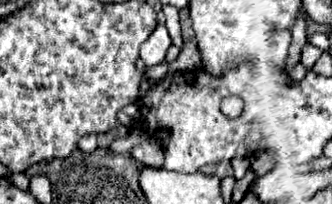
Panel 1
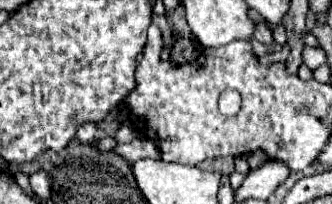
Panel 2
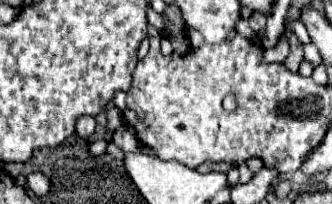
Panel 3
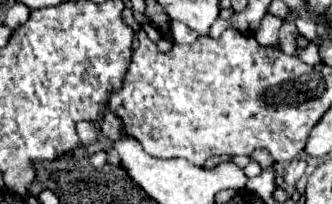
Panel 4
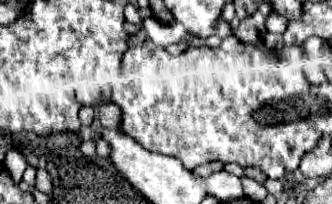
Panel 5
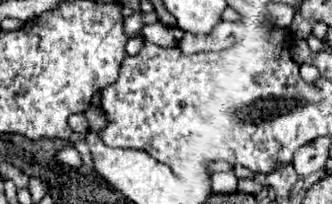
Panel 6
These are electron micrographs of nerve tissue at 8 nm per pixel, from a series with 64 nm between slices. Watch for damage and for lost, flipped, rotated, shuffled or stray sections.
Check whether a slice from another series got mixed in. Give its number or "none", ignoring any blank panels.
none

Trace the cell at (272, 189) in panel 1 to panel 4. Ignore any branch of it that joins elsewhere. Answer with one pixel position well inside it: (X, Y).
(264, 185)

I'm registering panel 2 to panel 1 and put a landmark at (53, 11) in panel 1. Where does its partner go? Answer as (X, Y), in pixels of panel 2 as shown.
(51, 6)

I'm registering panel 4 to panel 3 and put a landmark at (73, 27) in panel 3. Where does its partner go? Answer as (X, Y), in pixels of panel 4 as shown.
(63, 41)

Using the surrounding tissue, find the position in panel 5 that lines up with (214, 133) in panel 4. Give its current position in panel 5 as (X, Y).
(215, 138)

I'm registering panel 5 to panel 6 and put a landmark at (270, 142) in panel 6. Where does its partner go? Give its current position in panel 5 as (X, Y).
(274, 147)

